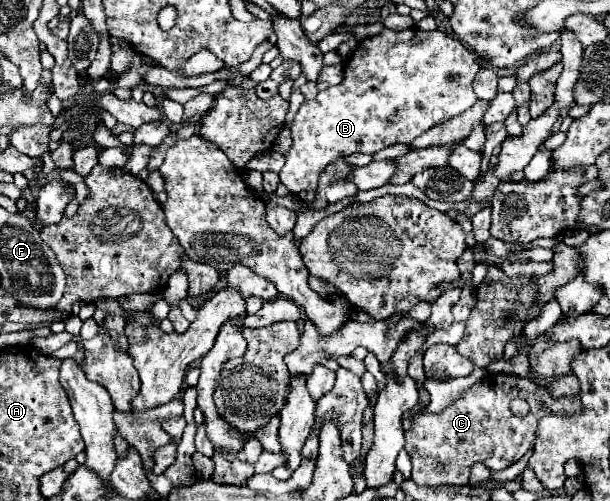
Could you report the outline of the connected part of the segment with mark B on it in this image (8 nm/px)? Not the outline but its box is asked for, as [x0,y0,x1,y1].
[280,27,480,195]

